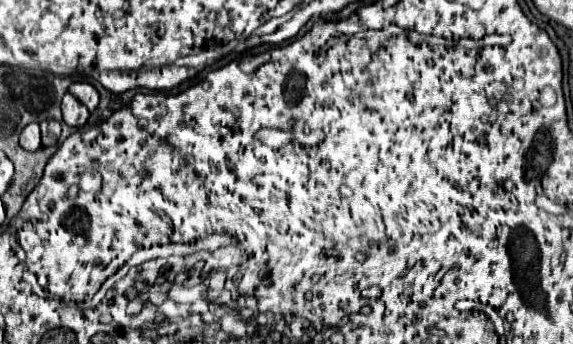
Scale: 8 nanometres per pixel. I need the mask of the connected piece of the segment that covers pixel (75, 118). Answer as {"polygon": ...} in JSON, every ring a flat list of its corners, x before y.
{"polygon":[[69,92,61,102,61,110,63,110,63,120,69,126,83,126,89,118,89,110,81,102,77,102,77,98,73,98,73,94]]}

